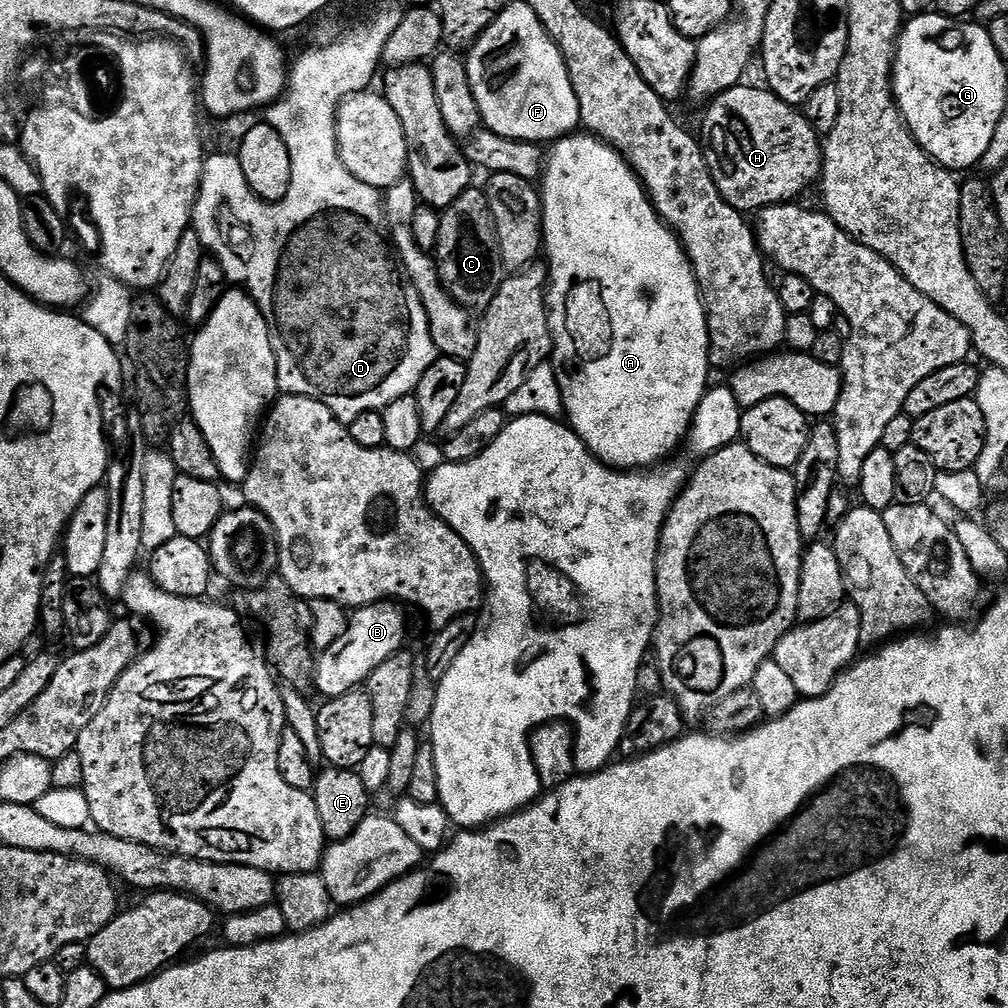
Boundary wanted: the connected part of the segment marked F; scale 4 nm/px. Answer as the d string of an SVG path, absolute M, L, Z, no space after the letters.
M523 2L509 3L491 26L477 38L466 56L470 86L478 101L478 110L483 127L502 138L530 140L533 142L555 142L562 136L575 133L580 124L578 98L570 82L568 67L555 42L548 37L538 14Z

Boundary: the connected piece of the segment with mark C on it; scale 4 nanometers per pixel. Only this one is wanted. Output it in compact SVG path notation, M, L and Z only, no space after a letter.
M473 186L458 194L452 205L443 209L434 253L436 269L440 271L444 288L458 304L469 310L487 309L506 279L488 194L481 189L479 192L478 188Z

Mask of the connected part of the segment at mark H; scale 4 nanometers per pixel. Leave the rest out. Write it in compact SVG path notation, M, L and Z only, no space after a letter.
M741 82L735 88L726 90L722 95L716 97L703 109L704 121L700 124L699 139L702 141L703 147L706 149L704 157L708 163L710 174L714 178L714 182L718 186L718 190L722 194L722 198L730 206L734 206L737 210L745 214L759 213L760 209L768 208L772 204L783 204L785 202L795 201L800 195L811 186L812 183L819 181L822 176L822 165L824 163L824 153L822 151L822 138L810 126L810 122L806 122L803 111L799 107L787 104L785 100L779 100L775 94L767 87L747 88L747 83Z

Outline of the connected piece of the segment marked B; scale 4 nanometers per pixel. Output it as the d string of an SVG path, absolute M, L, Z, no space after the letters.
M381 602L370 604L367 608L357 608L351 613L346 634L342 634L334 646L316 656L314 688L321 692L321 697L341 696L361 687L368 676L374 674L382 662L386 662L386 658L405 647L404 616L399 610L395 603Z

